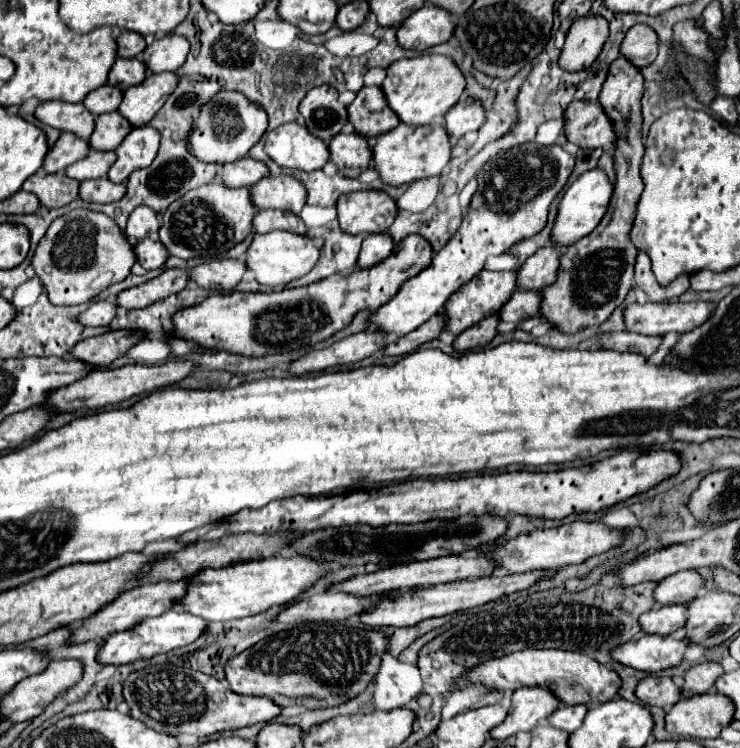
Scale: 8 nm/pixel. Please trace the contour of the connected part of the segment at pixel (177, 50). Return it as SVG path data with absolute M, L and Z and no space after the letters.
M166 34L162 38L156 38L146 50L142 52L142 62L152 74L160 72L176 72L188 56L188 40L182 36Z

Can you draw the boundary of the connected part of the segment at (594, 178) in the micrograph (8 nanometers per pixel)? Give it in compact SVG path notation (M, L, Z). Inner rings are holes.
M600 168L588 170L578 180L574 180L568 186L568 190L564 192L562 200L560 200L558 216L556 216L554 226L552 226L552 232L550 232L552 246L566 248L566 246L574 244L576 240L588 236L600 224L602 216L606 214L606 208L608 208L608 200L610 198L612 198L612 184L610 184L608 176Z

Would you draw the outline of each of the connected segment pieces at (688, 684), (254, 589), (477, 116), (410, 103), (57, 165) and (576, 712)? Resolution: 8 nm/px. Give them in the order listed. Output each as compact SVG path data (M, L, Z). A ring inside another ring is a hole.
M704 662L698 666L692 666L684 674L684 684L682 684L682 696L690 698L694 694L704 694L714 690L714 682L722 676L722 666L718 662Z
M272 556L264 560L240 562L226 568L204 568L192 580L188 580L186 594L176 602L186 612L204 618L206 622L226 622L234 618L246 618L260 612L266 612L270 606L280 606L296 598L310 584L324 574L318 570L314 560L304 560L304 556Z
M468 98L460 104L456 104L446 116L444 116L446 124L446 134L450 138L462 138L466 132L474 132L478 130L484 122L486 122L486 116L484 116L484 108L480 106L480 102Z
M424 54L416 58L396 60L386 68L386 78L380 84L388 106L404 124L426 126L436 116L444 116L464 92L464 76L458 66L440 54Z
M62 132L56 144L48 150L42 170L46 174L56 174L68 168L70 164L82 160L88 154L88 144L86 140L76 140L76 136L68 136L68 132Z
M560 706L550 718L550 726L558 728L558 730L566 730L566 732L574 732L576 728L580 728L584 716L586 716L588 708L586 706Z

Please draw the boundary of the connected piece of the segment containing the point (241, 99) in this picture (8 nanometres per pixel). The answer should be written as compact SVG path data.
M220 90L208 104L200 108L200 114L192 124L192 130L186 136L186 148L192 156L196 156L202 162L234 162L248 154L248 150L262 138L266 128L268 116L260 104L248 100L240 92Z

